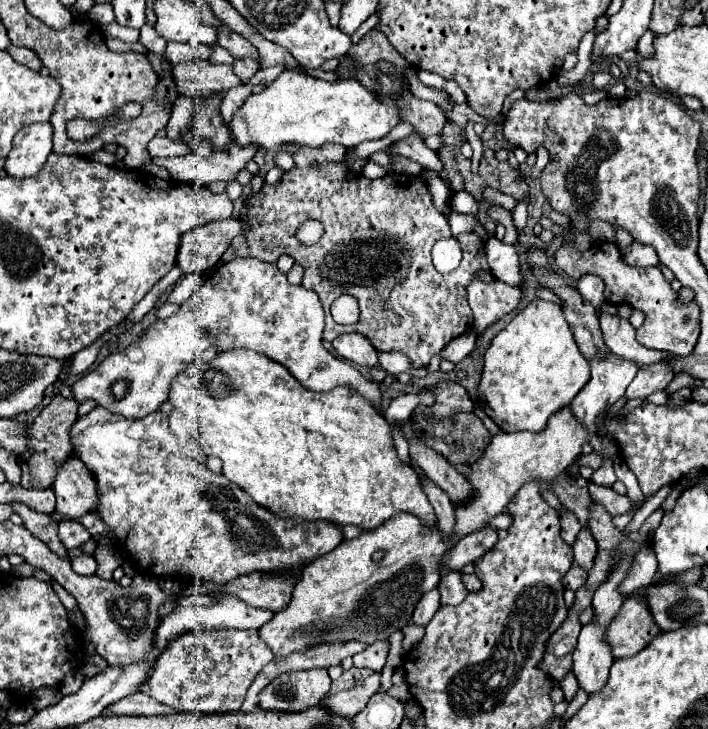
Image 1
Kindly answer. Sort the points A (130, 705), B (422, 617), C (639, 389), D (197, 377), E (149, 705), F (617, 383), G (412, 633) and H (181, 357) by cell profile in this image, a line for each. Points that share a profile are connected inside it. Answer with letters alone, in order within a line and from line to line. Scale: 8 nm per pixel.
A E
B
C
D
F
G
H

